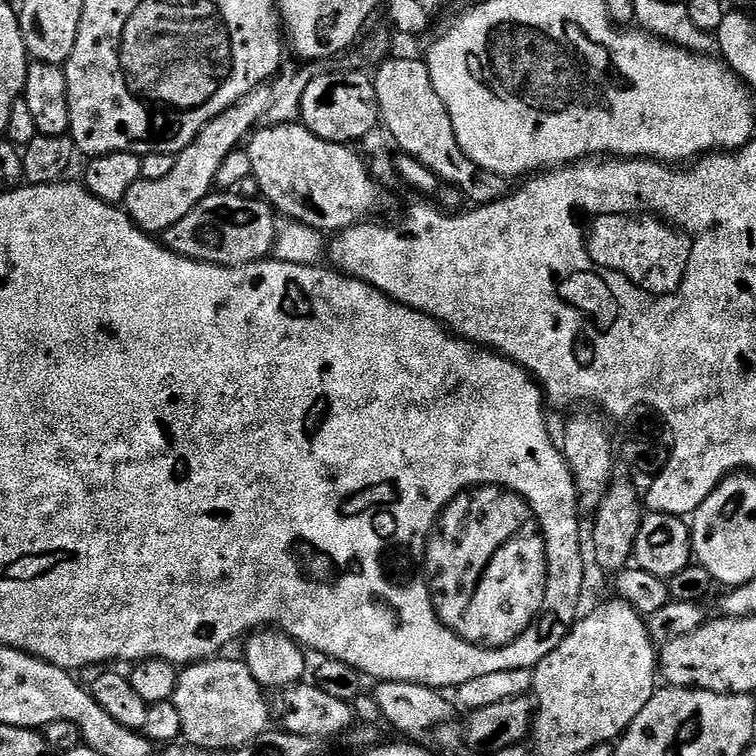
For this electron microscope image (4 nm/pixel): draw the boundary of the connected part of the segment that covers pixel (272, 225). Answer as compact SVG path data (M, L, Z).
M232 190L213 191L205 200L198 202L182 222L166 233L167 247L200 264L217 264L233 268L265 259L276 241L278 216L271 204L263 199L251 200L236 195Z

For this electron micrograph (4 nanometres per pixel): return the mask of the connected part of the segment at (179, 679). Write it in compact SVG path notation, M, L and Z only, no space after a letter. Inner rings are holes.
M213 658L202 660L199 664L187 665L176 677L176 692L172 696L172 704L178 710L182 718L181 737L195 748L206 750L226 750L237 748L254 738L258 738L264 732L269 731L270 724L270 700L265 689L261 688L259 682L250 674L247 664L243 659L220 660L224 658Z

